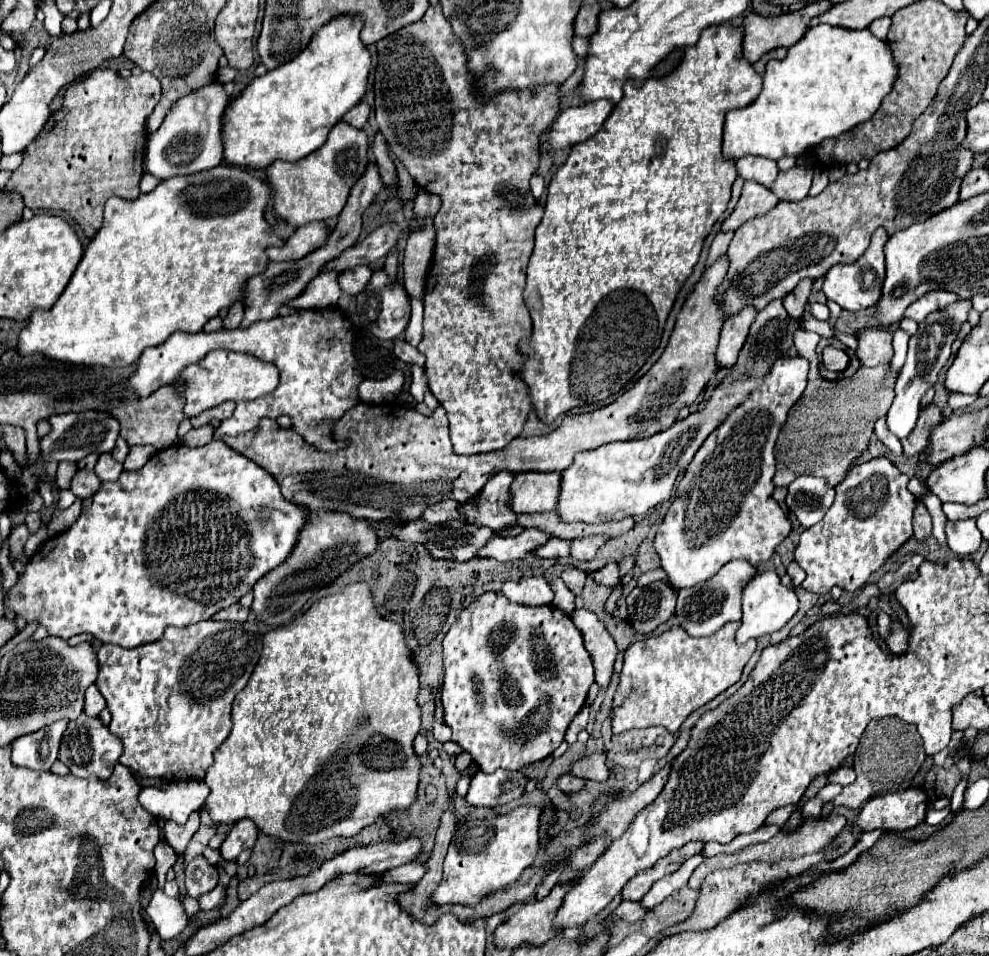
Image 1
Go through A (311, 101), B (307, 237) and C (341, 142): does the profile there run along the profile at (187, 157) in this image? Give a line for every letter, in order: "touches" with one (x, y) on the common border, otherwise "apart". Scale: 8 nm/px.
A: touches (221, 132)
B: apart
C: apart

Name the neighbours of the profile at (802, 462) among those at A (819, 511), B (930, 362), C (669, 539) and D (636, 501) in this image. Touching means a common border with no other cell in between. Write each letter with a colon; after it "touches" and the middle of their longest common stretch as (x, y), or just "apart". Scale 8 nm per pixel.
A: touches (811, 476)
B: touches (893, 396)
C: touches (786, 417)
D: touches (793, 335)

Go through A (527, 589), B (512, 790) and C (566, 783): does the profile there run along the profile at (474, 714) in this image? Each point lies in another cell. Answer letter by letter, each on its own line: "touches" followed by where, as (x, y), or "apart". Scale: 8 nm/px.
A: touches (522, 604)
B: touches (497, 769)
C: apart

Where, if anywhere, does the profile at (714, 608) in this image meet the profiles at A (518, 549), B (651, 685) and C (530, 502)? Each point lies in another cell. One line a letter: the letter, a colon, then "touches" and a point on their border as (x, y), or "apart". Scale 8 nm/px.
A: apart
B: touches (707, 635)
C: apart

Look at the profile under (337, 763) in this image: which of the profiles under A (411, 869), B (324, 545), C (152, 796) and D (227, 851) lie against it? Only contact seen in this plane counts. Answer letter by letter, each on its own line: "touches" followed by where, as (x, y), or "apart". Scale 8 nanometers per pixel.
A: apart
B: touches (284, 624)
C: touches (209, 792)
D: touches (251, 820)

